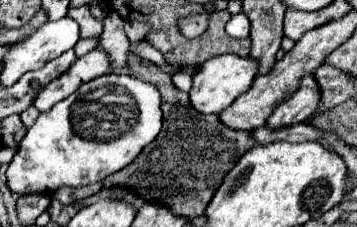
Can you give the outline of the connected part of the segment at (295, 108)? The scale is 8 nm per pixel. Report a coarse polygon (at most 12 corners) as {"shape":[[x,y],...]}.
{"shape":[[305,73],[299,89],[275,107],[265,127],[305,123],[321,91]]}

